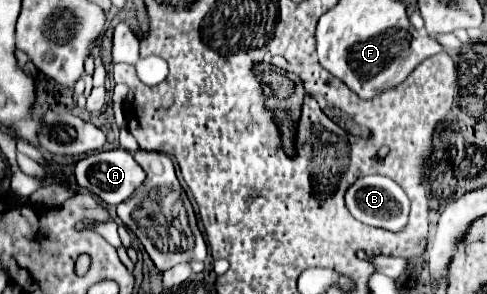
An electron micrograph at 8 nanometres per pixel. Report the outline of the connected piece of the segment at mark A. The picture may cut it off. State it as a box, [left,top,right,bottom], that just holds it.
[75,149,145,205]

